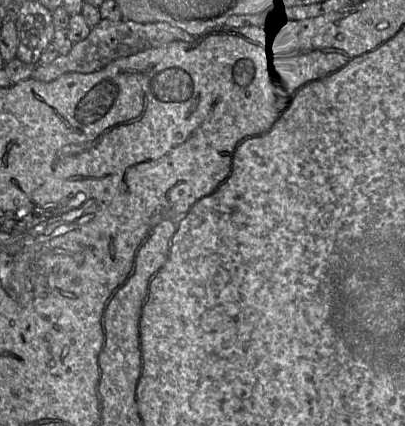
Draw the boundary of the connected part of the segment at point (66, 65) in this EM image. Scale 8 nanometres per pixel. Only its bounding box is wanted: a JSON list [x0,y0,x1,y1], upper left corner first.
[31,18,194,82]

